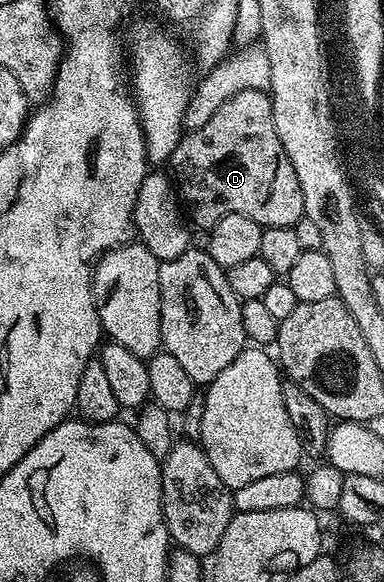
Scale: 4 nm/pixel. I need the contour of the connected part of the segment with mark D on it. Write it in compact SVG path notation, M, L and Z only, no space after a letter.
M244 90L227 99L217 109L215 116L203 124L203 128L190 130L182 137L173 153L172 166L171 174L179 187L180 201L187 207L188 217L194 227L212 228L219 224L219 220L223 220L223 216L232 214L247 216L262 228L294 227L300 218L305 217L303 188L299 188L299 176L295 176L295 168L291 168L291 160L279 140L279 132L275 132L273 100L266 91Z

